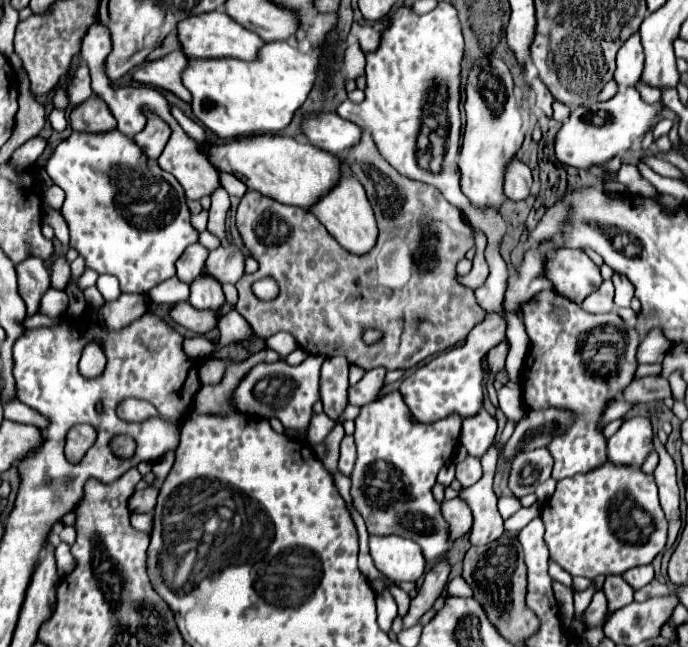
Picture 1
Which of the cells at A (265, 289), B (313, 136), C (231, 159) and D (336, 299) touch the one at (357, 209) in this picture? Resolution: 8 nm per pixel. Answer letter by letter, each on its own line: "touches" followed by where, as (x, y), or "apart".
A: apart
B: apart
C: touches (328, 192)
D: touches (335, 239)

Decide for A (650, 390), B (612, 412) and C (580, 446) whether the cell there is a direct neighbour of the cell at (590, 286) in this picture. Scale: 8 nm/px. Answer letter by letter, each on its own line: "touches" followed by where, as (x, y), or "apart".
A: apart
B: apart
C: touches (566, 296)

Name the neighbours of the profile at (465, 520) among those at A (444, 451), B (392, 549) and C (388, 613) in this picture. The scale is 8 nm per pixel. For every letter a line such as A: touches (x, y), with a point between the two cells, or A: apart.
A: touches (445, 522)
B: apart
C: apart

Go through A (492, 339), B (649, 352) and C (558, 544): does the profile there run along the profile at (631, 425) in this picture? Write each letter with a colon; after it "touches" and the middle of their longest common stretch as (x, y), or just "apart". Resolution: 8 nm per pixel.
A: apart
B: apart
C: touches (623, 464)

